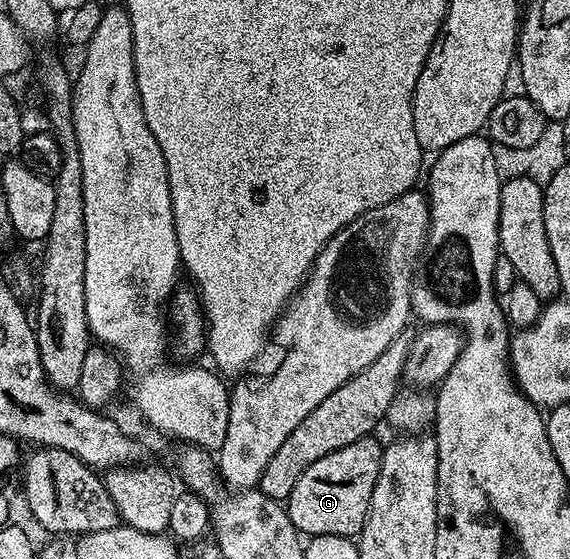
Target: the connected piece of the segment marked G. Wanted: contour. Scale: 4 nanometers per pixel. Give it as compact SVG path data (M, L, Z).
M374 437L352 441L344 449L320 457L313 465L308 465L296 481L290 498L284 506L290 515L292 525L303 536L311 535L348 535L357 537L362 533L362 526L368 517L372 505L372 489L376 489L376 477L380 477L380 465L384 447Z

